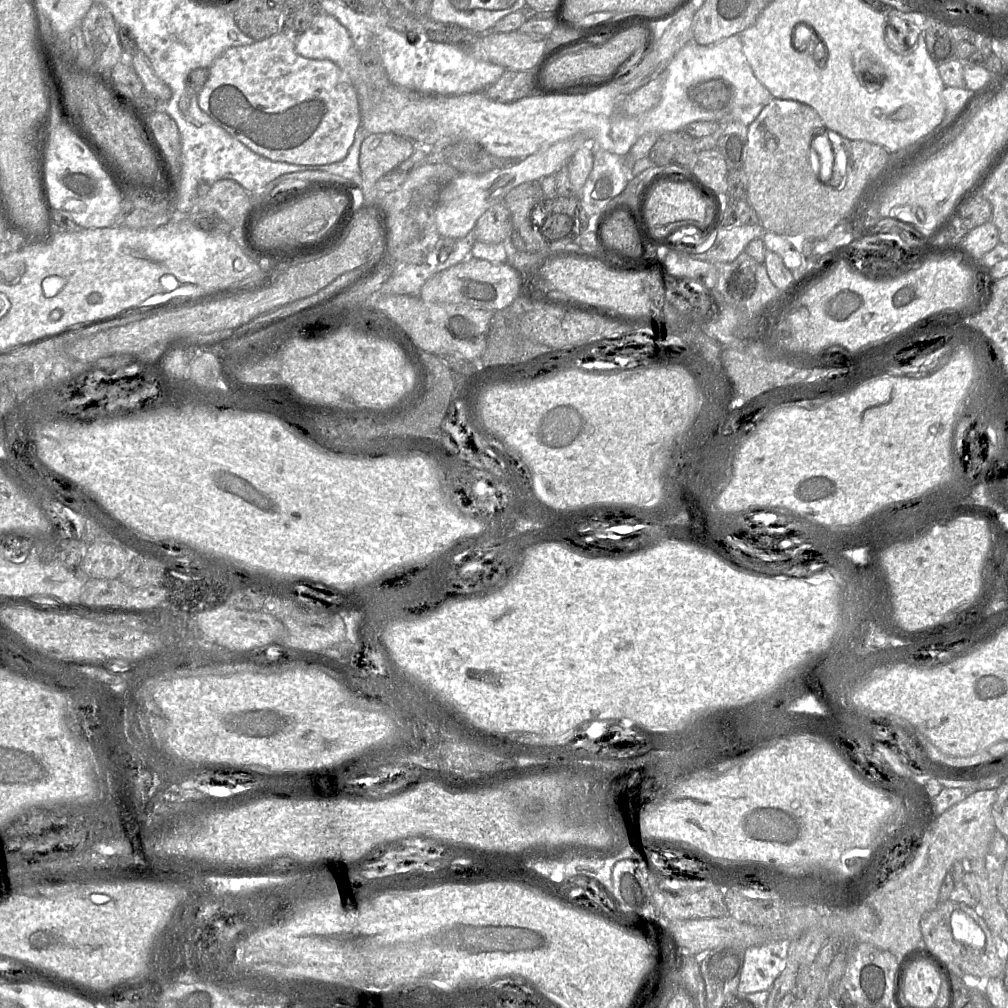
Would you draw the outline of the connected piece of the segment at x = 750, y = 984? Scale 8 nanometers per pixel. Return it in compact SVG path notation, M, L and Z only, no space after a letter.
M776 940L746 948L738 992L768 991L786 967L790 942Z

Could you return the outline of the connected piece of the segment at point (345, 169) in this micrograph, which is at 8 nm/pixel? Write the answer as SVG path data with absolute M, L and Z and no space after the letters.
M362 126L358 129L355 140L347 154L341 161L324 164L324 165L302 165L301 172L309 170L325 171L331 174L341 176L345 181L353 181L361 186L361 169L359 165L359 157L361 146L367 133Z

